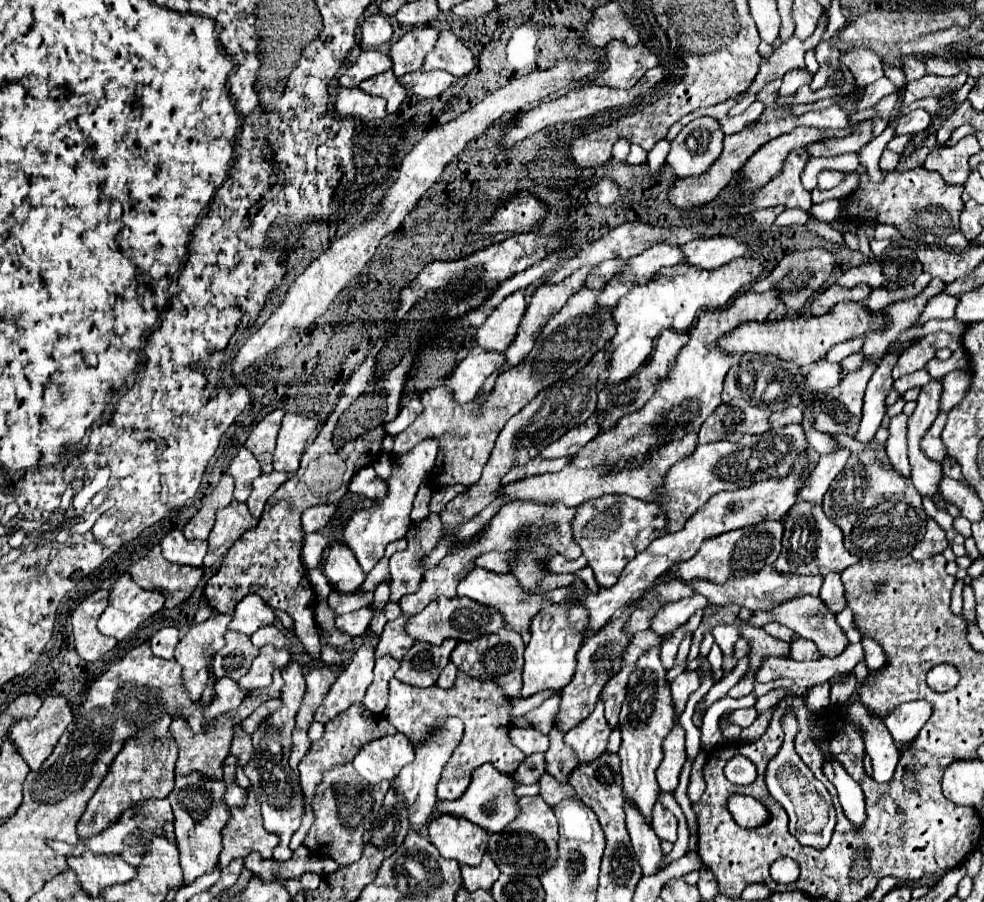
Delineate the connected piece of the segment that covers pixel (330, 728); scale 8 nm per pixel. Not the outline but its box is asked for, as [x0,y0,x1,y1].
[291,705,397,849]

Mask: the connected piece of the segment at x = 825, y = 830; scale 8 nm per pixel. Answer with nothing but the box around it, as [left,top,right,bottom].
[765,709,837,849]

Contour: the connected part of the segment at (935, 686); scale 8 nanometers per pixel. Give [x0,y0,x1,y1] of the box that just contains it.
[927,665,959,693]

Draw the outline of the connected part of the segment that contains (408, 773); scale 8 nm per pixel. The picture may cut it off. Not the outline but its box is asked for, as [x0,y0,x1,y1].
[391,717,463,833]

